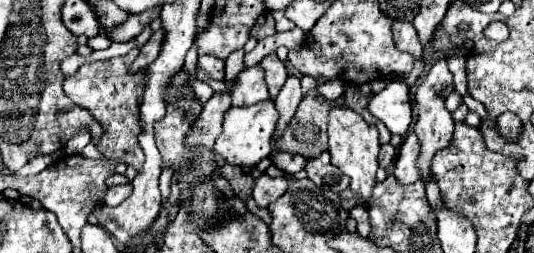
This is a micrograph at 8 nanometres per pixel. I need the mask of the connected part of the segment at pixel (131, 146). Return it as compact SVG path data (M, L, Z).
M130 51L124 57L114 57L108 61L96 61L82 65L72 77L64 79L64 93L80 107L88 109L90 115L102 125L104 135L96 143L98 151L108 159L122 159L126 165L142 167L142 149L138 145L138 103L142 103L142 71L138 75L130 75L130 63L138 51Z

